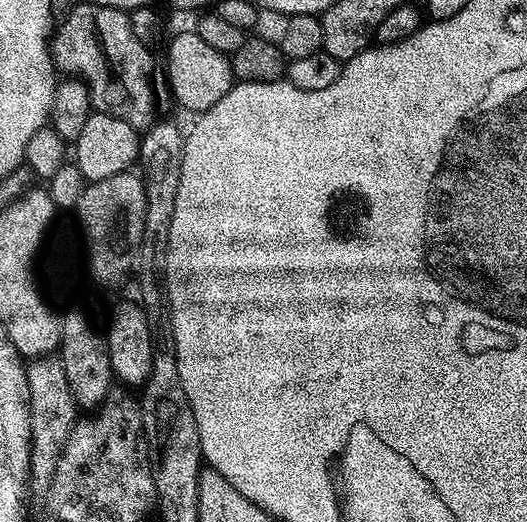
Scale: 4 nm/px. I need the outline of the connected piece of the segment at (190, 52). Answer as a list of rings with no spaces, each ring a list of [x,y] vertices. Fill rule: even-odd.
[[[196,31],[178,33],[171,39],[166,49],[166,77],[170,80],[171,95],[193,115],[204,114],[216,107],[236,81],[230,69],[230,57],[204,43]]]

